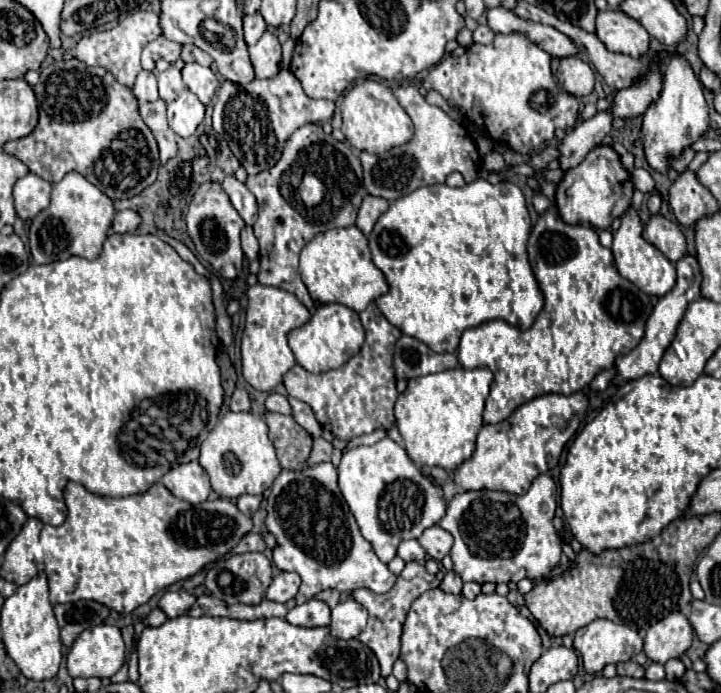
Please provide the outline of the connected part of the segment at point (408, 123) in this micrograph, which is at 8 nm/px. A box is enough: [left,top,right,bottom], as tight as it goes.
[341,79,413,153]

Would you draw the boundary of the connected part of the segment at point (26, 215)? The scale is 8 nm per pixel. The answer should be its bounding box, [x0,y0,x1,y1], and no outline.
[13,173,51,221]

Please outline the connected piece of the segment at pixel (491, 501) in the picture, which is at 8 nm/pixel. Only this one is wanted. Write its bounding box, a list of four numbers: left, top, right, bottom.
[439,475,561,583]

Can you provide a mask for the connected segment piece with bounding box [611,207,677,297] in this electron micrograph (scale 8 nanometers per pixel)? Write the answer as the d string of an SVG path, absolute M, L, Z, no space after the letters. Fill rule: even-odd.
M633 207L627 209L621 217L619 231L613 235L611 251L615 257L615 265L617 265L619 273L625 279L629 279L633 285L637 285L641 291L645 291L647 295L653 295L653 297L663 297L665 293L669 293L675 287L677 271L675 271L675 265L667 257L663 257L663 253L655 245L645 241L643 229L645 229L645 223L639 219L639 213Z

